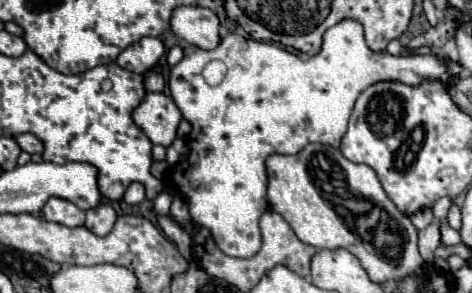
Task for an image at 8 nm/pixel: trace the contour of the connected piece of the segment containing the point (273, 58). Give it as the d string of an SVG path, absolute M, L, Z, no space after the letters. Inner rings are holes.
M343 19L341 23L327 29L327 33L323 35L321 53L309 57L307 61L299 59L295 53L281 49L279 45L247 39L235 33L225 35L221 39L221 45L213 51L189 45L185 47L183 59L171 67L169 89L183 117L193 125L193 131L189 133L187 141L189 157L173 167L169 185L187 199L191 219L211 231L217 247L221 247L225 255L253 257L261 249L259 217L269 207L265 199L265 159L273 153L297 153L307 143L339 147L341 137L347 131L347 121L351 117L353 105L363 89L377 81L401 81L407 85L417 85L425 79L441 79L447 83L445 59L445 55L393 57L387 53L373 53L365 43L361 23L353 19ZM213 59L221 59L227 65L225 79L215 87L207 85L201 77L203 67Z

